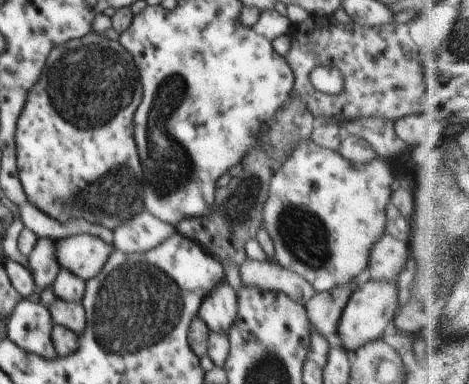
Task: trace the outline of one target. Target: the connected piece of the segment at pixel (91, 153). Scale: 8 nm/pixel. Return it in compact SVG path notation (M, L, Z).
M90 30L84 37L62 43L60 47L54 47L48 53L48 59L44 63L44 75L40 75L40 79L36 81L32 91L28 91L24 109L20 112L16 124L16 167L18 167L20 183L22 183L28 202L36 205L40 211L44 211L46 215L50 215L52 219L56 219L60 223L66 223L68 219L86 219L88 223L103 225L111 228L112 231L122 221L128 221L130 217L134 217L136 213L146 209L142 199L143 189L141 186L144 171L140 159L138 159L139 153L138 149L136 149L138 145L132 139L132 115L134 115L136 107L140 105L140 99L143 96L143 87L140 83L141 77L132 54L126 51L126 48L118 40L110 40L98 32Z

